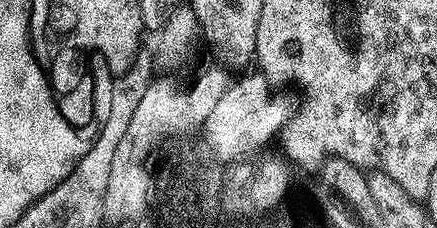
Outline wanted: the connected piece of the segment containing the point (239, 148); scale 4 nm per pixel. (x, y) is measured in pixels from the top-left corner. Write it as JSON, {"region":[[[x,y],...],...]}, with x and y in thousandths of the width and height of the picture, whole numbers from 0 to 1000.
{"region":[[[579,316],[579,338],[540,351],[508,417],[481,513],[462,553],[471,601],[474,649],[494,680],[506,711],[524,715],[542,697],[558,697],[577,675],[577,645],[595,636],[606,605],[634,592],[661,544],[668,513],[668,443],[657,404],[627,399],[611,338],[602,320]]]}

